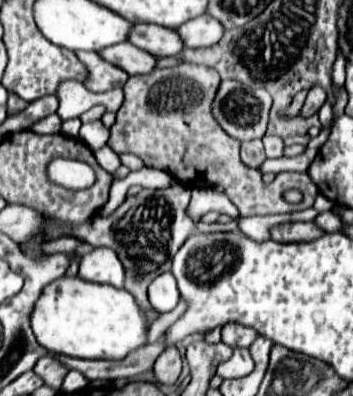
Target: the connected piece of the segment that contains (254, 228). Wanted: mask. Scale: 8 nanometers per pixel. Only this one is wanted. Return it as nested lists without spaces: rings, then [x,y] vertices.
[[[314,208],[302,210],[302,212],[294,212],[294,214],[278,214],[278,216],[250,216],[250,218],[242,218],[238,216],[238,228],[242,234],[246,234],[252,240],[268,240],[270,238],[270,226],[274,224],[282,224],[282,222],[312,222],[314,216],[318,212]]]

